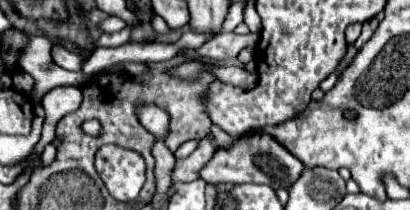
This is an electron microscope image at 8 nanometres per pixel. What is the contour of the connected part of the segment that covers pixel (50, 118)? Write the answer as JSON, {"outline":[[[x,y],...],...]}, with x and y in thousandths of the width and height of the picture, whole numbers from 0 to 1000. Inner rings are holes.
{"outline":[[[134,414],[120,443],[110,443],[105,490],[100,490],[110,519],[110,586],[105,586],[100,657],[80,700],[66,767],[98,776],[110,690],[134,657],[134,605],[144,567],[159,557],[163,538],[188,529],[198,510],[198,481],[202,481],[202,433],[188,414]]]}

